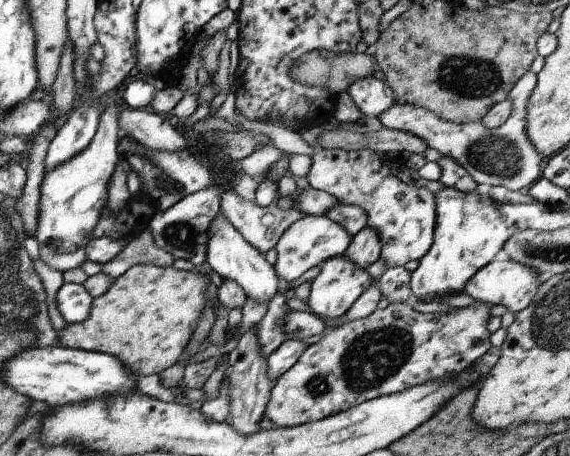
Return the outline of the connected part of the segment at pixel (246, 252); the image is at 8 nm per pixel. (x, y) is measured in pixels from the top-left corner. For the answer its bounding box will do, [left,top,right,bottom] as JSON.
[205,215,277,305]

